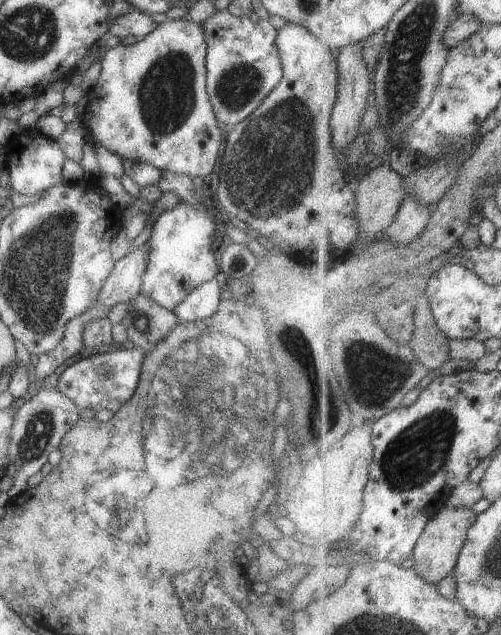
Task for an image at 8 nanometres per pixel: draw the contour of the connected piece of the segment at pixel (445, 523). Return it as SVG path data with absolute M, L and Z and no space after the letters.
M449 507L433 516L417 542L413 557L414 569L425 581L438 585L447 576L453 575L461 550L468 540L468 531L476 524L477 518L478 515L471 509Z

